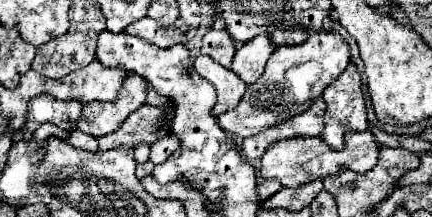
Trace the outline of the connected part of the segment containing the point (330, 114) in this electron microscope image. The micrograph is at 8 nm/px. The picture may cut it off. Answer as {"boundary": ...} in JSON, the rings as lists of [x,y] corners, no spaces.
{"boundary":[[[349,63],[349,67],[323,91],[323,99],[327,103],[327,111],[321,137],[333,149],[343,149],[347,131],[367,129],[361,81],[353,63]]]}

